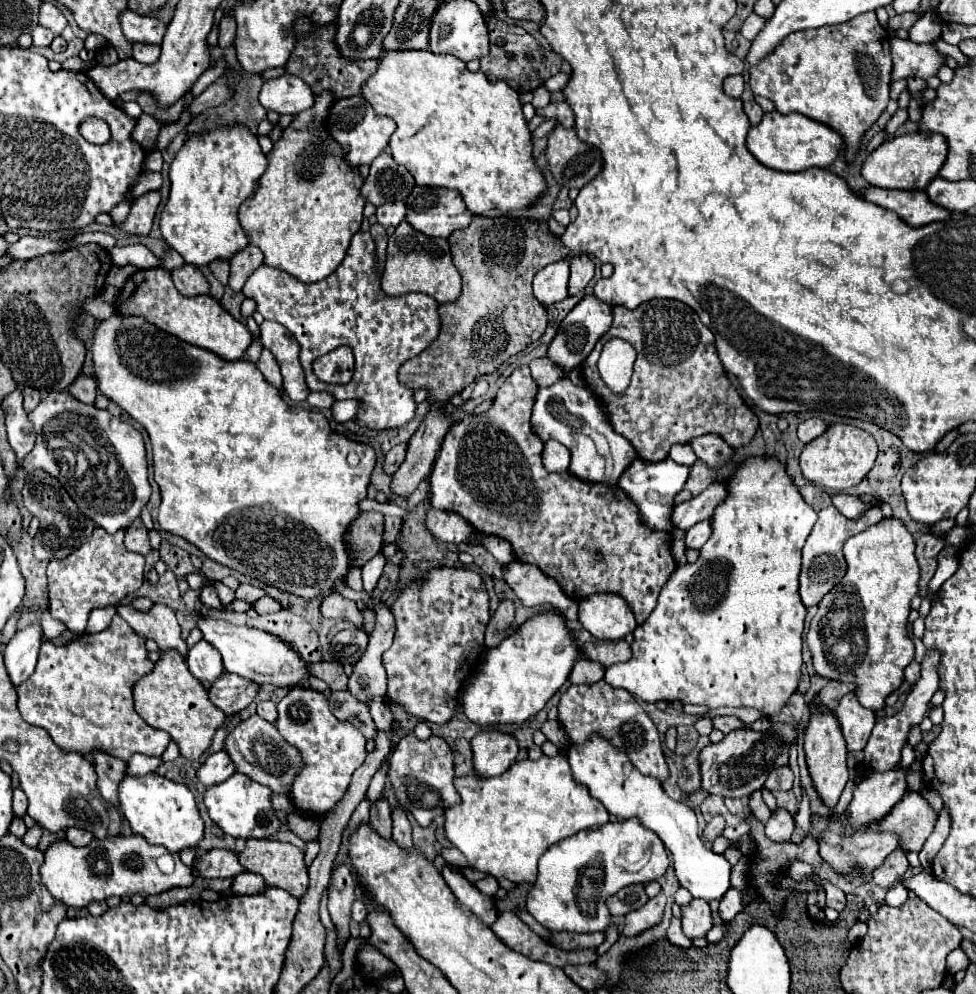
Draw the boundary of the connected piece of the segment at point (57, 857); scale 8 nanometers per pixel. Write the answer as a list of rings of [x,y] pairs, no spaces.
[[[138,833],[114,835],[108,839],[92,839],[86,847],[72,845],[66,837],[50,843],[44,851],[44,863],[40,867],[40,879],[52,897],[66,907],[86,909],[92,901],[106,901],[108,897],[132,897],[132,895],[160,895],[168,889],[190,887],[194,883],[194,869],[186,867],[178,855],[172,855],[174,869],[164,873],[158,867],[158,857],[162,857],[166,847],[150,847],[146,839]]]

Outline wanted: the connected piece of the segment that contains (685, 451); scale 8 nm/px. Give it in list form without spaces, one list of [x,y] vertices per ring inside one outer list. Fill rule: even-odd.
[[[674,445],[674,447],[670,449],[670,455],[668,455],[668,457],[674,459],[676,463],[688,465],[688,467],[696,463],[696,455],[694,455],[694,451],[692,451],[690,445]]]

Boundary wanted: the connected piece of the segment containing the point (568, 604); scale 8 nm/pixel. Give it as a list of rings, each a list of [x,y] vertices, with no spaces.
[[[516,560],[504,567],[504,581],[510,585],[510,589],[518,595],[518,599],[524,605],[556,607],[564,613],[568,621],[576,621],[576,601],[566,597],[558,583],[544,575],[537,566]]]

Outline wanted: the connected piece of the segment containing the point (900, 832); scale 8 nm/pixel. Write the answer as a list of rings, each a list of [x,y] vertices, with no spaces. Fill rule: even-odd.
[[[908,791],[892,809],[886,817],[880,821],[874,821],[866,825],[866,831],[876,831],[876,833],[896,833],[898,835],[898,847],[904,851],[922,851],[926,839],[934,831],[936,815],[930,811],[930,805],[920,793]]]

